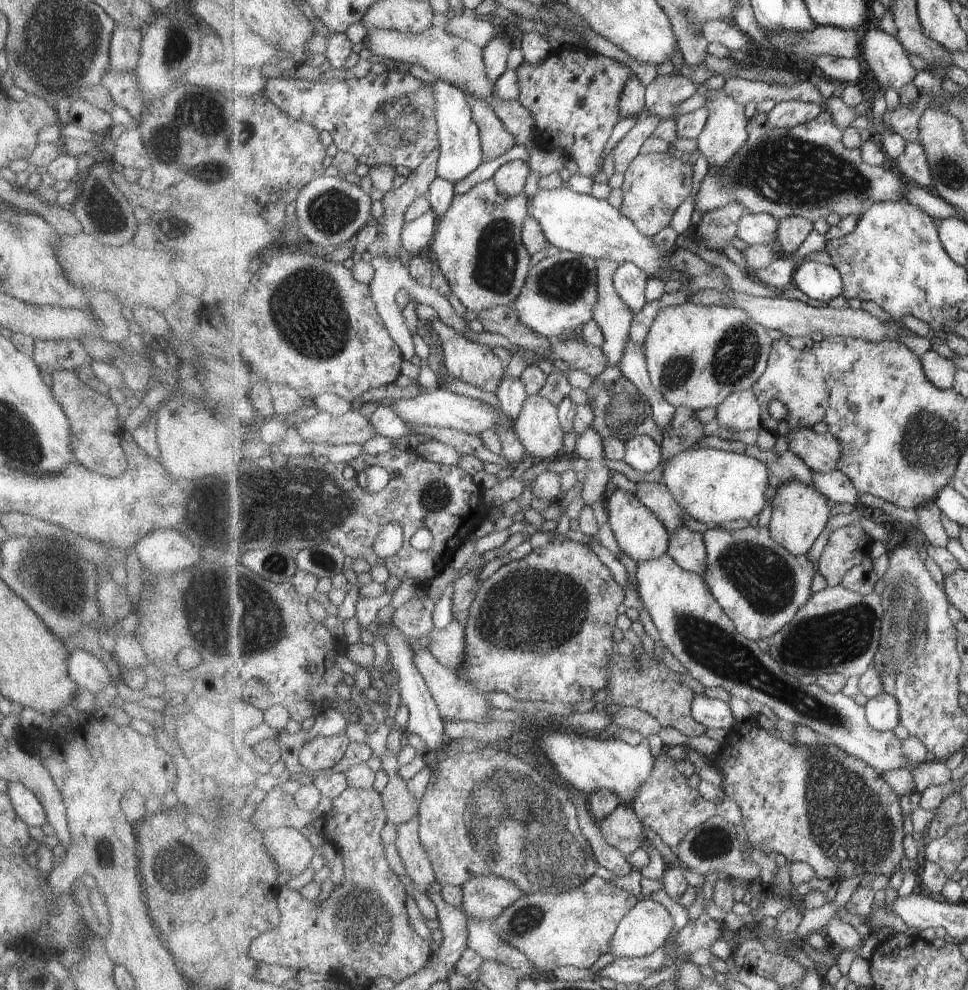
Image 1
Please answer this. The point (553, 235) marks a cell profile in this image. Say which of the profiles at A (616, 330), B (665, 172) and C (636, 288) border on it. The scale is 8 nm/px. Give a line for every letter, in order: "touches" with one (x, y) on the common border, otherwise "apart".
A: touches (608, 259)
B: touches (638, 227)
C: touches (637, 266)

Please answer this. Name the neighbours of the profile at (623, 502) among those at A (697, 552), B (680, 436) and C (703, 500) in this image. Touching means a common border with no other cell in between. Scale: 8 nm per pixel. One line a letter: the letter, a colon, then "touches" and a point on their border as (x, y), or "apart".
A: touches (669, 541)
B: apart
C: apart

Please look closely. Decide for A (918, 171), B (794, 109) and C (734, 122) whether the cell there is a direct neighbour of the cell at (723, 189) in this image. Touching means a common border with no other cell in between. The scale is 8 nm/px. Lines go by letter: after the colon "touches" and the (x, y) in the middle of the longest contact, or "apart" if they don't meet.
A: touches (900, 174)
B: touches (793, 126)
C: touches (739, 149)

